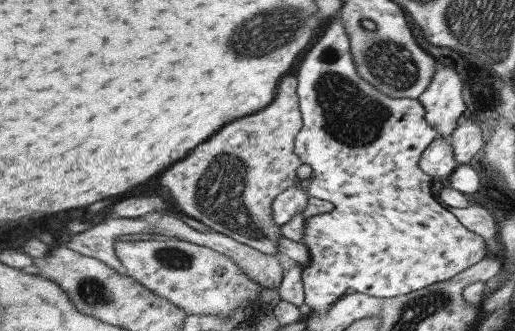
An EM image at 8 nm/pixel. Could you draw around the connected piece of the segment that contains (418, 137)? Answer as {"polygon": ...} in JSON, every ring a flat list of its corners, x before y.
{"polygon":[[329,17,322,35,318,36,316,42,310,46,310,49,306,51,304,59,300,65,298,65,298,83,296,89,296,96,298,99,298,111,301,115,301,122,298,133,293,141,294,154,300,158,302,163,306,163,311,167,311,174,306,188,300,188,298,182,293,186,284,189,282,193,279,193,273,200,271,205,272,219,276,225,280,225,282,221,287,221,296,211,303,211,308,203,308,197,316,197,322,201,329,201,332,203,332,209,329,212,313,215,307,217,304,220,304,237,303,244,308,248,308,258,310,263,306,267,301,268,300,279,302,282,304,303,308,305,312,312,320,315,324,314,326,310,330,310,330,306,340,298,340,296,346,293,346,289,352,289,359,294,366,294,370,297,375,298,391,298,397,295,404,295,423,287,429,286,430,284,450,279,450,277,464,271,466,268,474,265,474,263,480,261,480,259,486,257,487,247,484,245,483,240,468,231,455,217,453,213,450,213,447,209,443,208,433,197,433,193,430,191,432,178,426,175,418,167,418,159,422,151,426,149,426,146,438,135,436,130,426,123,423,118,424,108,417,99,407,98,390,98,389,96,383,95,380,91,377,91,374,86,370,85,366,80,363,80,358,76,356,68,354,68,354,62,352,62,352,56,350,56,350,50,348,47,348,38,346,38,343,26]]}

